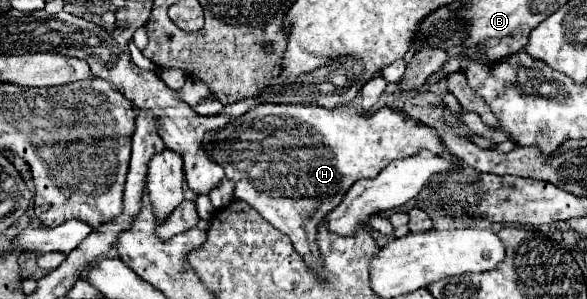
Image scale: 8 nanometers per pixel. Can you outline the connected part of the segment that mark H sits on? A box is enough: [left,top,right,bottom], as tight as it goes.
[212,104,446,266]

